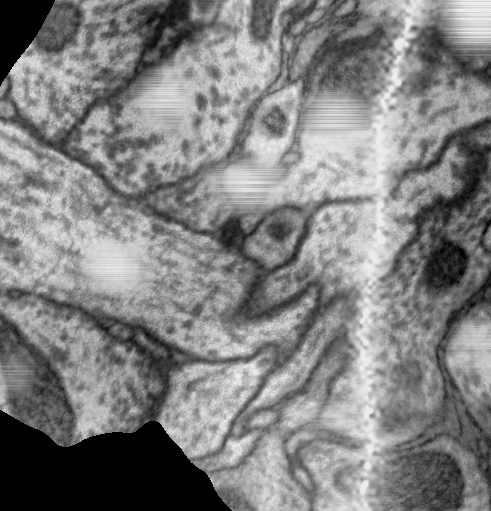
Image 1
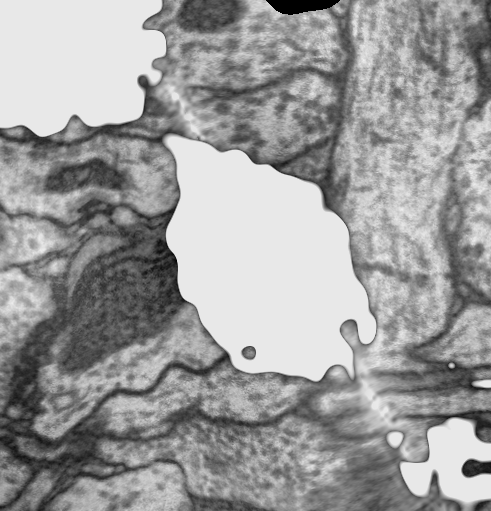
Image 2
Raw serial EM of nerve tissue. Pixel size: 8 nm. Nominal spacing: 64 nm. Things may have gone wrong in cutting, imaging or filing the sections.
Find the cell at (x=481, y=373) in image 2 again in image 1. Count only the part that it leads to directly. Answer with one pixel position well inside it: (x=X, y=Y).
(x=260, y=420)

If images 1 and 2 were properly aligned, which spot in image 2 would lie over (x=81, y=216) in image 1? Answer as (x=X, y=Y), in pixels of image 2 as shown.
(x=382, y=119)

